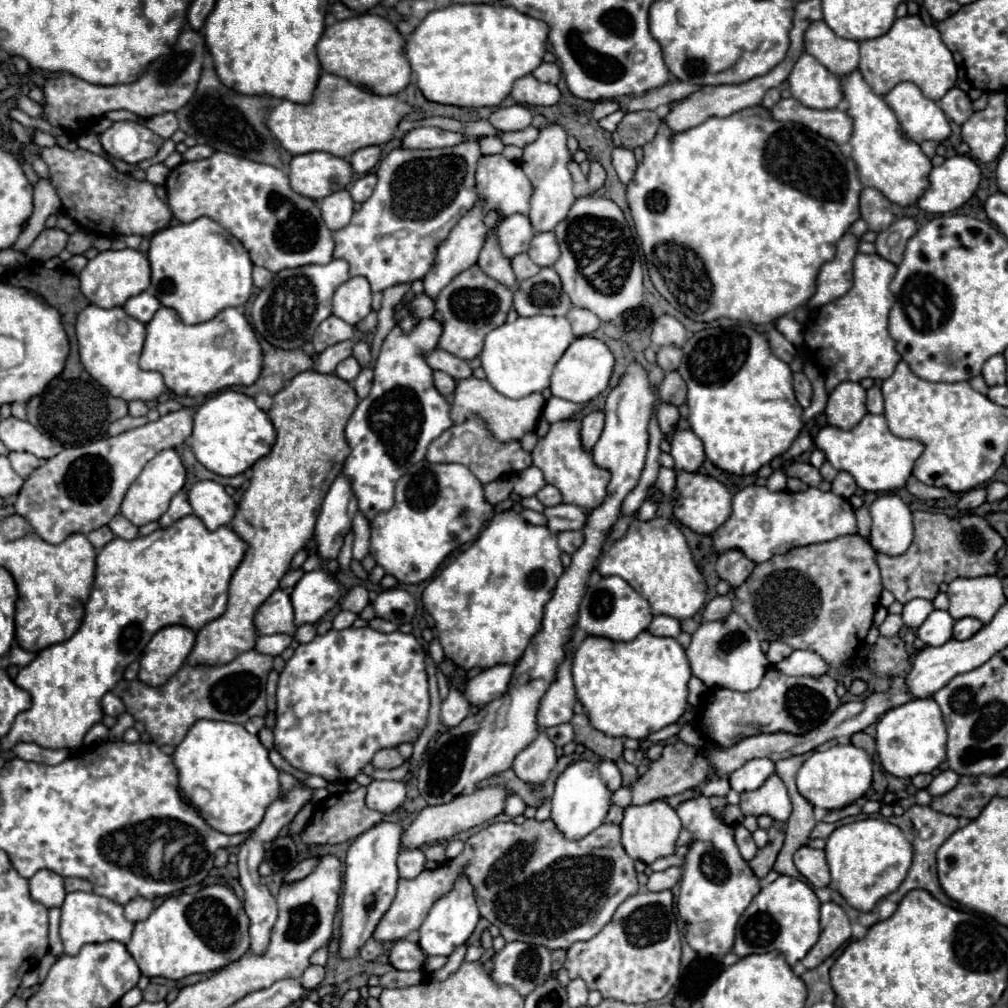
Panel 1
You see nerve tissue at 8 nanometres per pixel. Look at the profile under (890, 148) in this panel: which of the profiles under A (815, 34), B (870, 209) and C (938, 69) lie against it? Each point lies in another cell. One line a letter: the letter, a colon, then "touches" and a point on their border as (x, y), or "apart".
A: touches (849, 73)
B: touches (882, 193)
C: touches (868, 84)

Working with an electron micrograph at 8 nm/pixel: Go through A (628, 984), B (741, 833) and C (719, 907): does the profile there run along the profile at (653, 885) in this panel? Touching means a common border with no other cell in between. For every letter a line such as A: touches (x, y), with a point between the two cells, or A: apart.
A: touches (657, 891)
B: apart
C: touches (680, 875)

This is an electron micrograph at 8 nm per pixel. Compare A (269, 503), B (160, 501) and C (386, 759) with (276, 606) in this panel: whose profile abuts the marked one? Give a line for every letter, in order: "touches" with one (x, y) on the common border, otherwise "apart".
A: touches (256, 610)
B: apart
C: apart

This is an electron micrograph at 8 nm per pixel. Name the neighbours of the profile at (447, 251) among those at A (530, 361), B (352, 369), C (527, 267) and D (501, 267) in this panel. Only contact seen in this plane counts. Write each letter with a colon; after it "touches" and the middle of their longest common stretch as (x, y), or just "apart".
A: apart
B: apart
C: apart
D: touches (482, 245)

